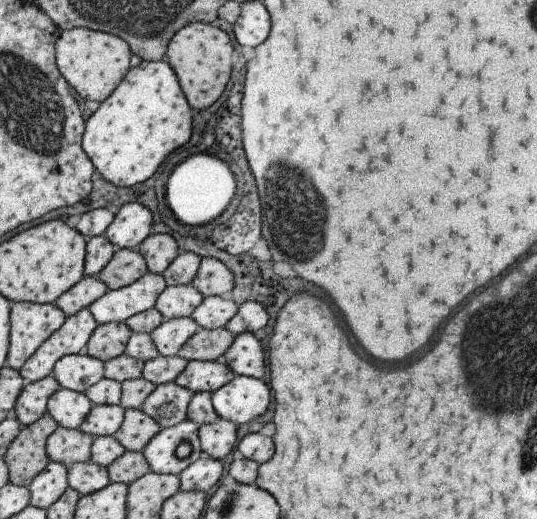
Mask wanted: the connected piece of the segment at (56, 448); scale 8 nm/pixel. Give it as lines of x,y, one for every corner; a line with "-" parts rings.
57,426
46,438
45,452
50,462
61,463
66,468
78,462
88,462
93,438
79,429

